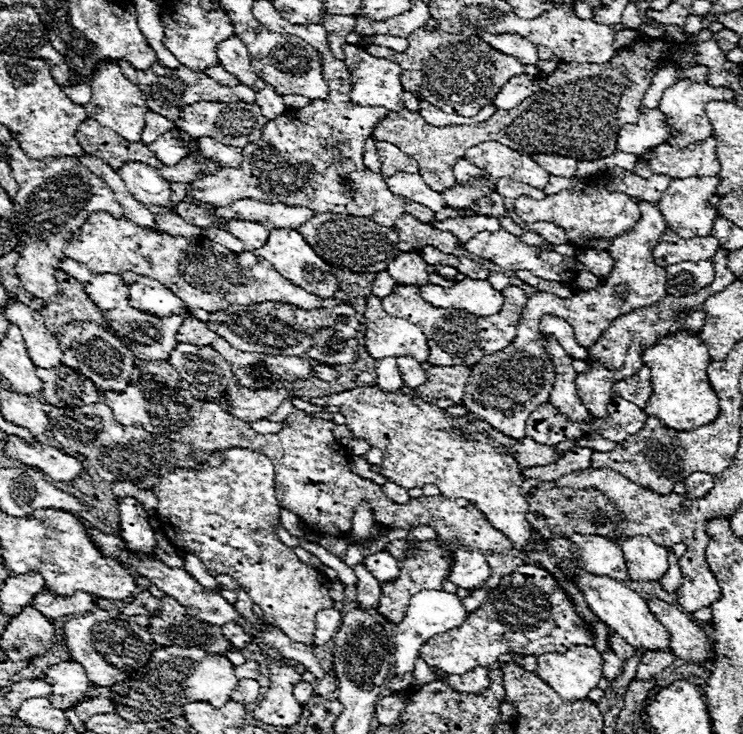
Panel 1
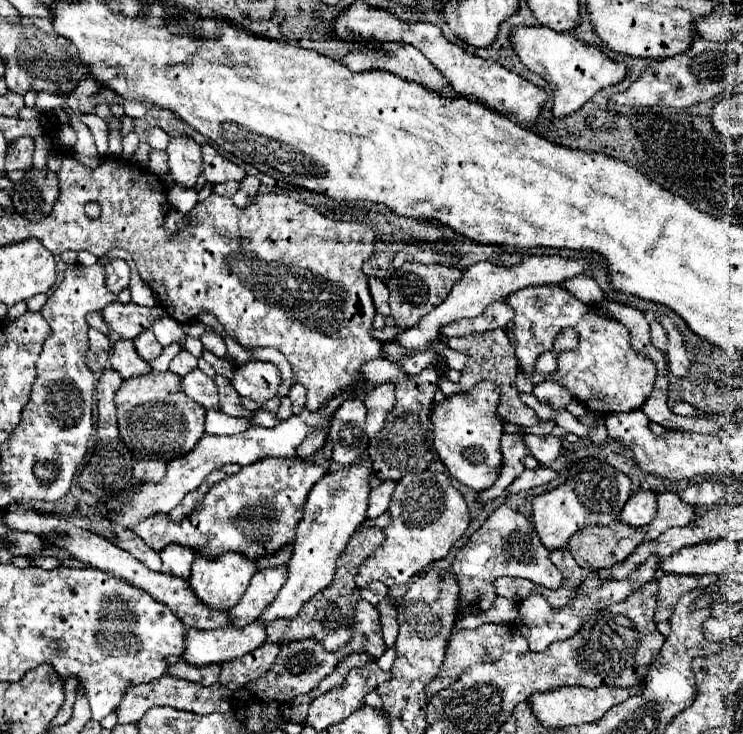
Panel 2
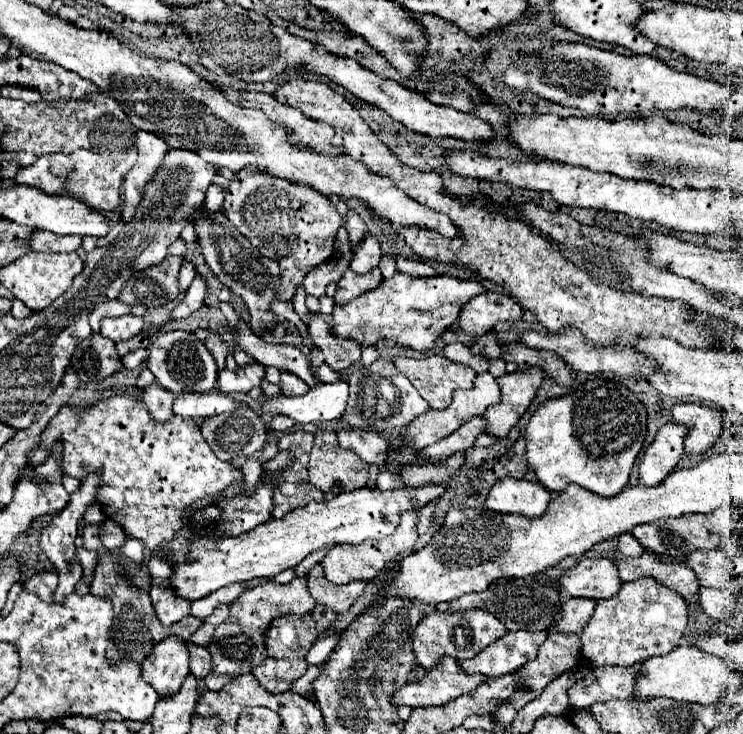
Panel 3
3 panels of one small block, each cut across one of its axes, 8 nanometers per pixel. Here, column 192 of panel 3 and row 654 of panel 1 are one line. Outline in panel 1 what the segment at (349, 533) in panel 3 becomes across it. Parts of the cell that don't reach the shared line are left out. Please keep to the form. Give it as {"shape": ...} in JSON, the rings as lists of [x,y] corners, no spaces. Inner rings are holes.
{"shape":[[[572,646],[564,654],[542,654],[538,656],[538,668],[536,676],[542,678],[552,690],[556,690],[566,702],[584,700],[590,690],[598,686],[598,680],[602,678],[602,656],[592,646]]]}

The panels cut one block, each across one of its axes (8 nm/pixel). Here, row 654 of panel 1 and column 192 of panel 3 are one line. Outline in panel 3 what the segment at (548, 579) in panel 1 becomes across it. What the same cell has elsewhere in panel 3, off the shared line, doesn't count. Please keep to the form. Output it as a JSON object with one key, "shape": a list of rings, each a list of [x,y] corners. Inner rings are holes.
{"shape":[[[112,396],[106,402],[100,402],[90,408],[82,408],[82,410],[70,408],[70,406],[60,408],[60,412],[50,420],[48,428],[42,432],[40,444],[28,454],[28,464],[30,466],[44,464],[44,460],[50,454],[50,448],[60,438],[62,438],[60,458],[62,458],[64,474],[84,480],[88,474],[100,470],[102,486],[98,490],[96,502],[100,504],[102,512],[108,518],[112,518],[116,524],[120,524],[126,534],[142,540],[150,552],[156,552],[160,544],[168,542],[172,546],[172,550],[166,552],[166,558],[170,564],[172,564],[172,556],[176,556],[176,552],[184,552],[184,544],[188,544],[188,540],[196,540],[198,536],[192,532],[194,522],[182,524],[180,520],[182,512],[190,506],[190,502],[202,496],[218,496],[224,488],[230,486],[232,480],[244,480],[244,474],[238,468],[214,456],[214,452],[202,438],[202,432],[194,420],[172,416],[164,424],[156,422],[146,410],[144,402],[136,402],[126,396]]]}

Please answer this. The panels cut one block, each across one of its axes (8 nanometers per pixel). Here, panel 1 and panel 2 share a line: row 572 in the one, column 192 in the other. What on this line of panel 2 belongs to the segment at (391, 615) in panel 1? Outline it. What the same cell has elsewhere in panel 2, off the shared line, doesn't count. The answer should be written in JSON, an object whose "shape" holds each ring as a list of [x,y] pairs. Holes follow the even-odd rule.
{"shape":[[[150,372],[146,376],[136,376],[122,382],[120,392],[116,392],[114,400],[118,406],[118,430],[136,460],[162,458],[170,462],[188,454],[202,438],[206,408],[186,396],[186,392],[180,388],[180,380],[182,378],[172,372]]]}

